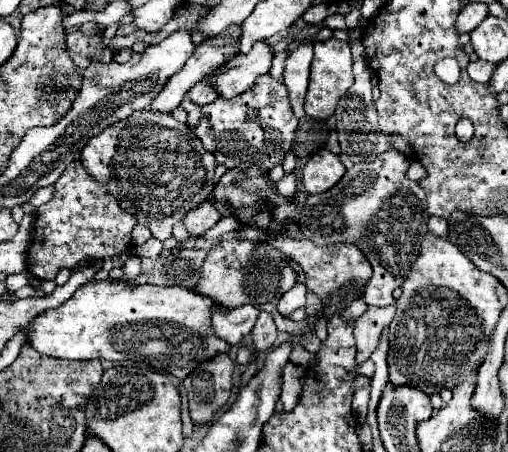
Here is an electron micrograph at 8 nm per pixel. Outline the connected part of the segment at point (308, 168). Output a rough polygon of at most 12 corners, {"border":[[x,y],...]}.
{"border":[[323,148],[307,160],[303,186],[309,194],[333,188],[345,166]]}

